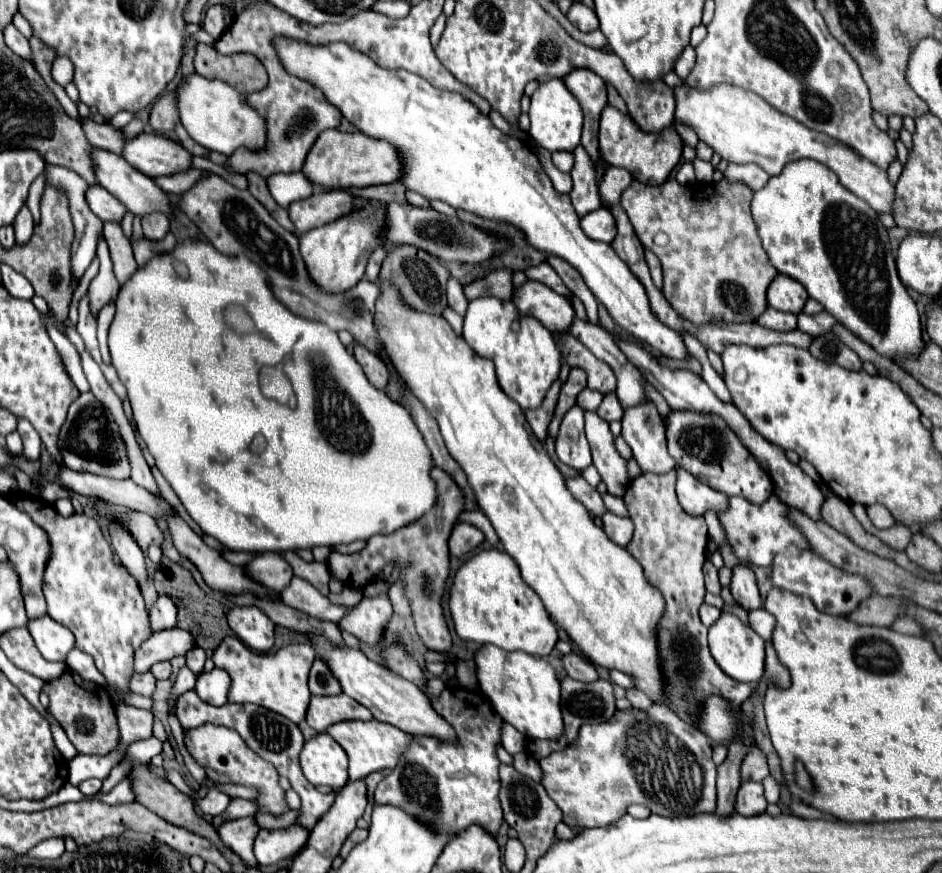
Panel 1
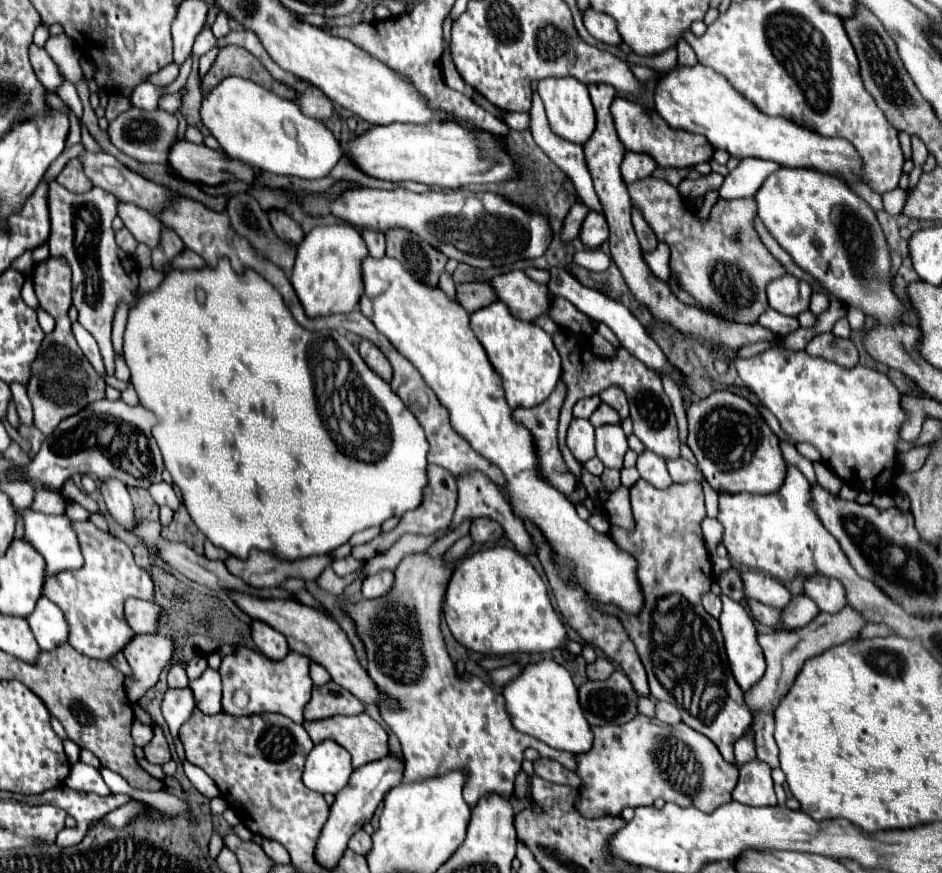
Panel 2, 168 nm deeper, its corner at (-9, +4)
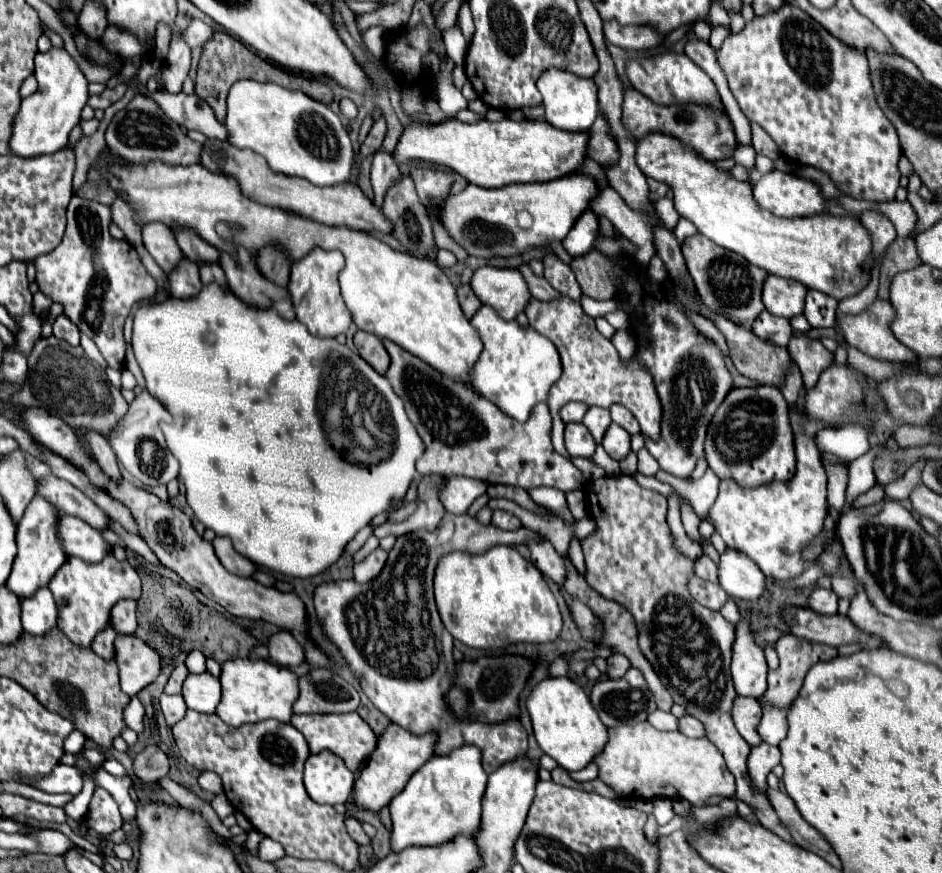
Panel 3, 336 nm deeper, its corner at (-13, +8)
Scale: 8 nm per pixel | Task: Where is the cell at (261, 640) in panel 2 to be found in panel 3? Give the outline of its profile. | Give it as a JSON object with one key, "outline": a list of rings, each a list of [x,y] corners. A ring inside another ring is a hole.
{"outline":[[[276,632],[268,638],[270,658],[280,666],[298,666],[304,662],[304,650],[290,632]]]}

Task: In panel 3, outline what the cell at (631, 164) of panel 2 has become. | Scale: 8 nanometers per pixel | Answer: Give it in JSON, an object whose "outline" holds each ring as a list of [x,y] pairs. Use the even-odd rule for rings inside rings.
{"outline":[[[648,134],[638,140],[636,164],[646,176],[666,182],[672,188],[676,210],[688,218],[700,234],[744,256],[750,264],[782,278],[794,278],[806,288],[820,290],[836,300],[858,294],[870,282],[870,274],[862,272],[862,264],[872,250],[872,240],[868,230],[856,220],[832,214],[778,218],[756,204],[746,182],[728,176],[724,170],[718,170],[714,162],[696,156],[692,148],[686,148],[666,134]]]}

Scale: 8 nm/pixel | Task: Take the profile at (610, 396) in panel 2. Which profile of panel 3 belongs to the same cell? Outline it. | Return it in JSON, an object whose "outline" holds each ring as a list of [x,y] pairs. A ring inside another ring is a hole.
{"outline":[[[612,404],[610,406],[610,414],[612,414],[612,422],[620,424],[624,430],[628,430],[630,434],[638,434],[640,432],[640,426],[638,422],[634,420],[632,412],[628,408],[622,408],[622,404]]]}

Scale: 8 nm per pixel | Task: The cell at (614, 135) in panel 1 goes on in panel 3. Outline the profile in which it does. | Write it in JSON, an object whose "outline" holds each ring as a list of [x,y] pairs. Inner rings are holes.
{"outline":[[[628,88],[624,92],[624,102],[622,102],[622,126],[626,128],[626,132],[634,138],[640,140],[652,132],[658,134],[668,134],[676,140],[680,140],[682,144],[694,148],[702,158],[706,160],[722,160],[722,158],[730,158],[734,148],[736,148],[736,136],[734,136],[734,128],[730,118],[726,118],[726,114],[718,114],[712,112],[708,108],[700,108],[696,104],[674,104],[674,106],[658,106],[654,104],[650,98],[642,96],[638,90]]]}

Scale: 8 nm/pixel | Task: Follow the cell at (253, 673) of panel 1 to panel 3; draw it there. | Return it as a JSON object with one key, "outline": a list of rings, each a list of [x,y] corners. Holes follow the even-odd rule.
{"outline":[[[228,660],[222,664],[220,674],[222,700],[216,708],[216,714],[230,726],[240,726],[246,722],[260,722],[274,718],[280,722],[290,722],[294,716],[294,700],[298,698],[298,676],[288,668],[276,666],[268,660]]]}

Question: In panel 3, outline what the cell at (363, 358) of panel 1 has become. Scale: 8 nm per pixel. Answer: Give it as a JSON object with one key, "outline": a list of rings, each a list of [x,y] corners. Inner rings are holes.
{"outline":[[[358,330],[354,336],[354,344],[358,348],[358,354],[380,374],[386,374],[388,366],[390,366],[390,356],[382,346],[382,340],[374,334],[362,332]]]}

